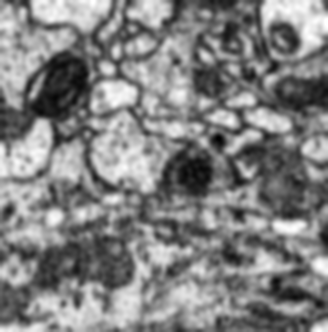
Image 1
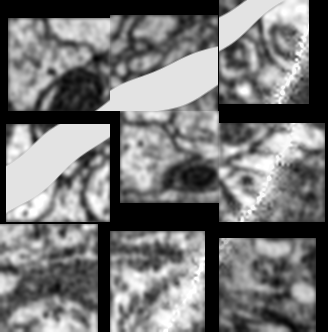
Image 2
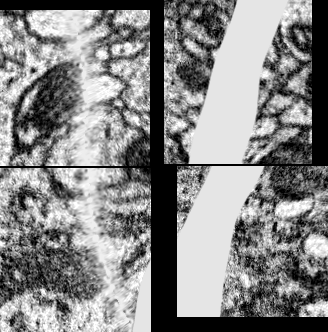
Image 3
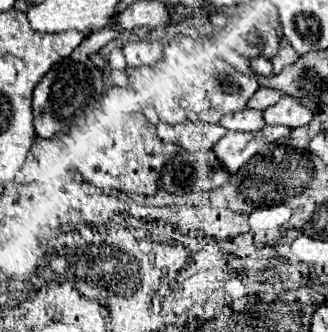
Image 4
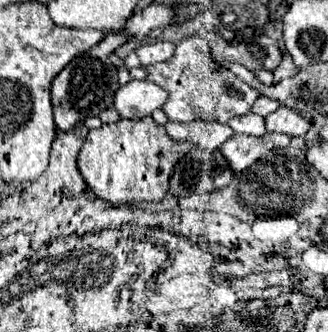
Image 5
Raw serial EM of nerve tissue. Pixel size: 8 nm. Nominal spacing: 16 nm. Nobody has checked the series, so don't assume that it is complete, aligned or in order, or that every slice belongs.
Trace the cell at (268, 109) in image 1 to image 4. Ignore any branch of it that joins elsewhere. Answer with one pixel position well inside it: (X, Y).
(289, 113)

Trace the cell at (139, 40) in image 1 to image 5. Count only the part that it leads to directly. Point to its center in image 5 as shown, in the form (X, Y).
(156, 54)

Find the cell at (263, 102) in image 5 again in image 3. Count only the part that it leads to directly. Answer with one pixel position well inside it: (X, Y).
(279, 102)

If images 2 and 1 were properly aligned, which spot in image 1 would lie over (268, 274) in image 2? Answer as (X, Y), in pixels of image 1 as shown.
(288, 253)

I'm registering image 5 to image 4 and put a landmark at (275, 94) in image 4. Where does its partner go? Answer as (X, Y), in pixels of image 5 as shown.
(273, 102)

